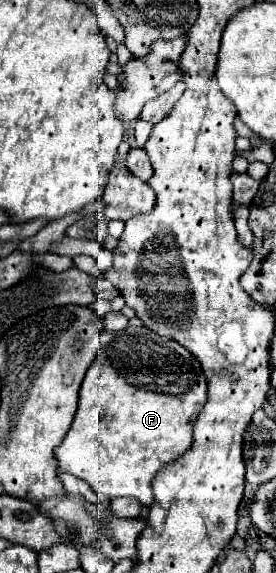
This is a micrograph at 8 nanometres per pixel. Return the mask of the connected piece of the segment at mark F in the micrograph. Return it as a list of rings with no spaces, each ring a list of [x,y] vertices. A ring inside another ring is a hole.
[[[127,326],[123,330],[117,330],[117,332],[101,332],[99,334],[99,354],[95,358],[95,362],[91,364],[91,368],[87,370],[85,374],[85,380],[81,384],[81,390],[79,390],[79,406],[77,406],[77,414],[75,414],[75,420],[71,424],[71,428],[67,430],[63,442],[55,448],[55,458],[59,460],[59,468],[63,472],[69,472],[69,474],[75,474],[79,476],[81,480],[85,480],[95,492],[99,498],[115,498],[115,496],[131,496],[135,498],[141,506],[151,506],[153,504],[153,488],[151,488],[151,482],[155,478],[155,474],[165,466],[165,464],[171,464],[175,462],[181,454],[185,454],[189,448],[191,448],[191,442],[193,442],[193,424],[201,412],[201,408],[205,406],[207,402],[207,376],[203,374],[203,368],[201,368],[201,362],[185,348],[181,346],[179,342],[175,342],[173,338],[167,338],[167,336],[159,336],[155,334],[153,330],[141,326],[141,328],[133,328],[133,326]]]

